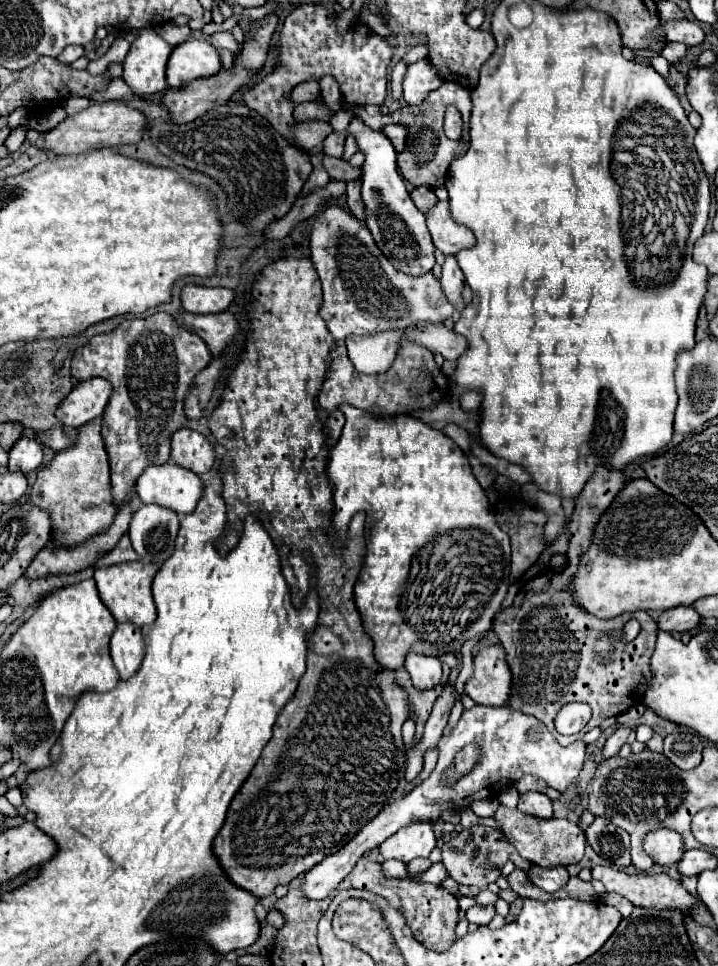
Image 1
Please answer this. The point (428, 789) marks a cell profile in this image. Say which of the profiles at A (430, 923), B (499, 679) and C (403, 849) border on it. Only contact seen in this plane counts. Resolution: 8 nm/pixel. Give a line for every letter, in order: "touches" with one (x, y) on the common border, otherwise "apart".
A: touches (349, 872)
B: touches (491, 706)
C: touches (398, 830)

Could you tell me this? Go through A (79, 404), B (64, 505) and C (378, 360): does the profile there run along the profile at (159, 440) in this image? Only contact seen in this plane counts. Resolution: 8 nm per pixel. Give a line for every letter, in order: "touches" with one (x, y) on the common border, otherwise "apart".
A: touches (109, 385)
B: touches (109, 464)
C: apart

